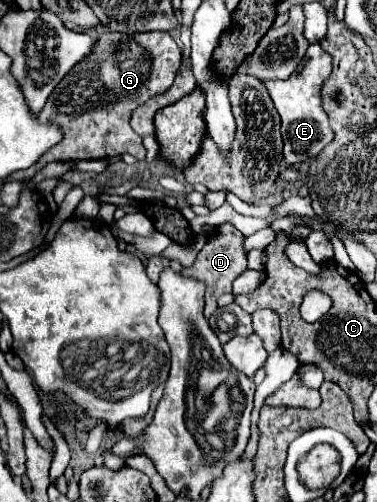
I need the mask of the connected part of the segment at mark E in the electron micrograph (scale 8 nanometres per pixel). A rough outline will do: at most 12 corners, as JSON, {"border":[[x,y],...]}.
{"border":[[307,48],[297,70],[263,82],[295,166],[333,138],[321,108],[331,56]]}

